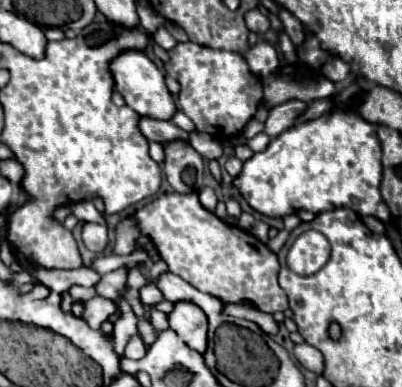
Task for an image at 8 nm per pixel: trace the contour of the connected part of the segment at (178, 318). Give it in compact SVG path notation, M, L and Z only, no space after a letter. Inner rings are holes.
M177 302L173 312L169 314L169 328L175 330L175 334L193 350L197 350L199 354L205 354L207 350L207 316L203 314L203 310L199 306L195 306L193 302Z

